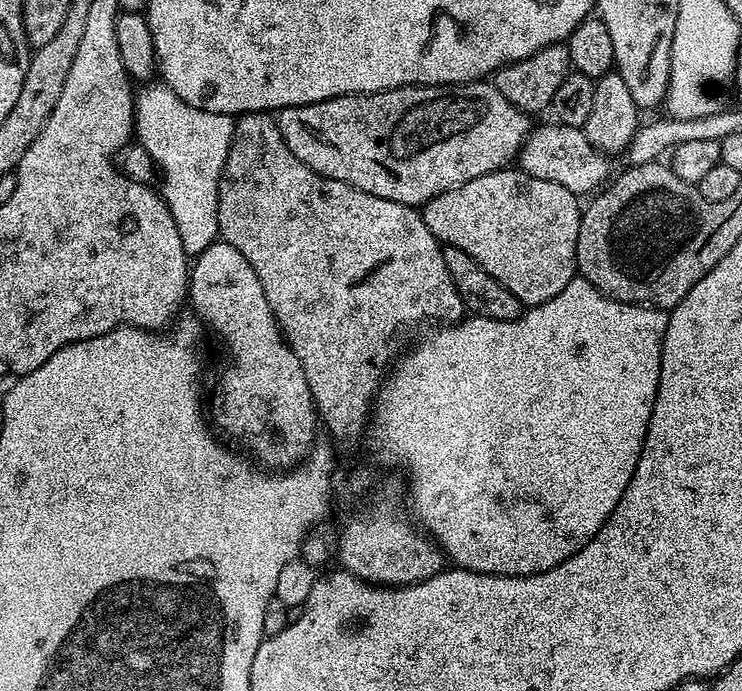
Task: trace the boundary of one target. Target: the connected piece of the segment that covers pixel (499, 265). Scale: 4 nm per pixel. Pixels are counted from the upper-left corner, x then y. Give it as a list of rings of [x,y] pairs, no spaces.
[[[509,166],[500,169],[498,172],[490,174],[482,174],[482,178],[474,178],[470,182],[466,182],[457,188],[446,190],[442,194],[438,194],[427,204],[423,205],[422,215],[426,226],[430,230],[430,234],[434,234],[441,245],[457,248],[458,250],[466,250],[466,254],[470,254],[470,258],[482,270],[486,270],[486,274],[490,274],[502,286],[506,286],[506,290],[510,290],[510,294],[514,294],[514,298],[518,298],[521,305],[535,306],[550,302],[550,298],[554,298],[554,294],[561,292],[569,282],[577,275],[576,270],[576,243],[578,242],[578,230],[580,229],[580,213],[582,204],[578,196],[568,190],[566,187],[559,185],[558,182],[543,181],[542,178],[532,177],[530,174],[521,171],[519,167]]]

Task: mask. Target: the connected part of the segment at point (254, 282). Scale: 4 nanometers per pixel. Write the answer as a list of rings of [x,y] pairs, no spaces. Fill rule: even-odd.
[[[215,242],[199,252],[190,268],[190,308],[191,304],[203,327],[207,331],[209,328],[224,343],[224,352],[228,355],[228,365],[225,366],[224,373],[216,384],[216,393],[212,396],[211,423],[217,429],[220,427],[233,440],[233,445],[241,444],[245,448],[243,451],[265,469],[291,470],[296,465],[303,464],[317,443],[316,405],[312,402],[302,362],[298,362],[288,341],[284,339],[284,333],[280,331],[270,310],[270,302],[266,302],[262,282],[258,282],[258,274],[254,274],[250,262],[246,262],[246,258],[242,258],[242,254],[234,250],[234,246],[223,242]]]

